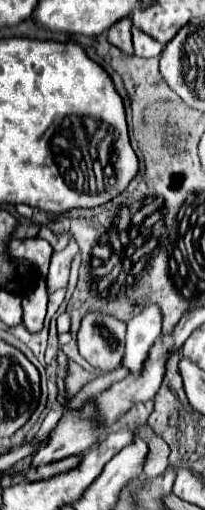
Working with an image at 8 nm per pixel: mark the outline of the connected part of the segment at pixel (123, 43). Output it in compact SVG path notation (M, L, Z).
M119 20L119 24L111 26L107 32L107 40L119 48L123 54L133 54L131 44L131 20Z

